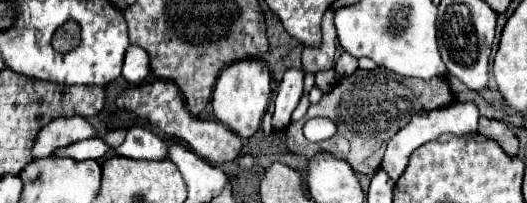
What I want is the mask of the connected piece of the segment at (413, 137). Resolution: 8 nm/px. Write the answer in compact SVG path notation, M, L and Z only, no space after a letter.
M451 102L449 106L443 106L443 108L435 108L435 110L417 110L409 124L405 124L391 140L389 140L389 146L387 146L387 152L385 152L385 158L383 158L383 164L381 168L393 178L397 180L405 168L407 168L407 162L409 162L409 156L419 148L423 146L425 142L431 142L435 138L439 138L441 134L475 134L477 132L477 120L479 120L479 108L477 104L473 102Z

